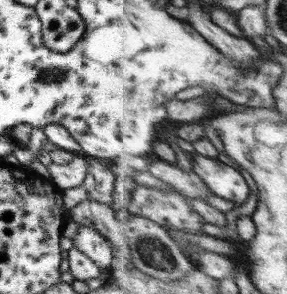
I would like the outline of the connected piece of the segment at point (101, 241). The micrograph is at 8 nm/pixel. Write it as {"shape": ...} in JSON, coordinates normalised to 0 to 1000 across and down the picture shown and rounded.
{"shape":[[[279,765],[251,820],[268,847],[279,847],[348,908],[352,922],[369,925],[380,915],[397,854],[380,816],[366,813],[334,779]]]}

